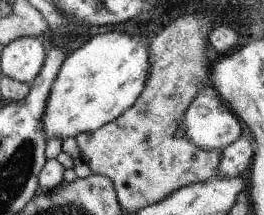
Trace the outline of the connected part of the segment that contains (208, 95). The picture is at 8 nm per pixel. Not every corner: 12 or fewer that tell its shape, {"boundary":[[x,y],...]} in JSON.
{"boundary":[[213,91],[193,99],[179,126],[202,150],[226,148],[243,133]]}

